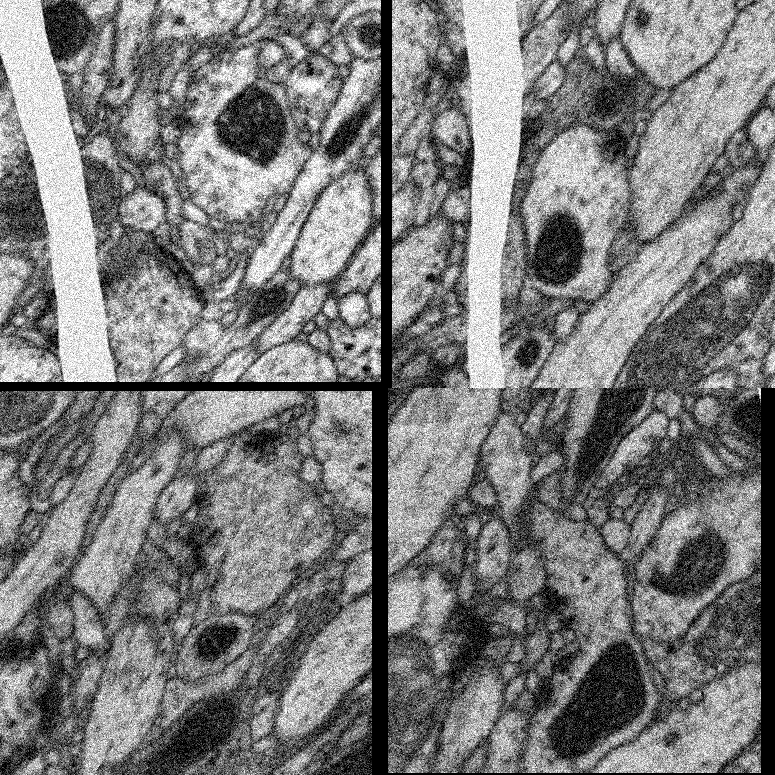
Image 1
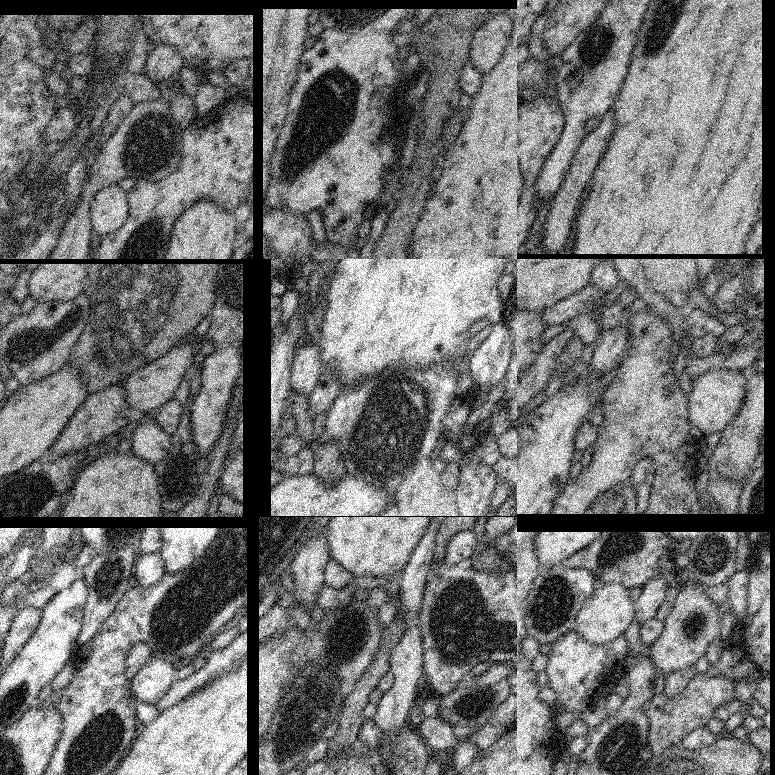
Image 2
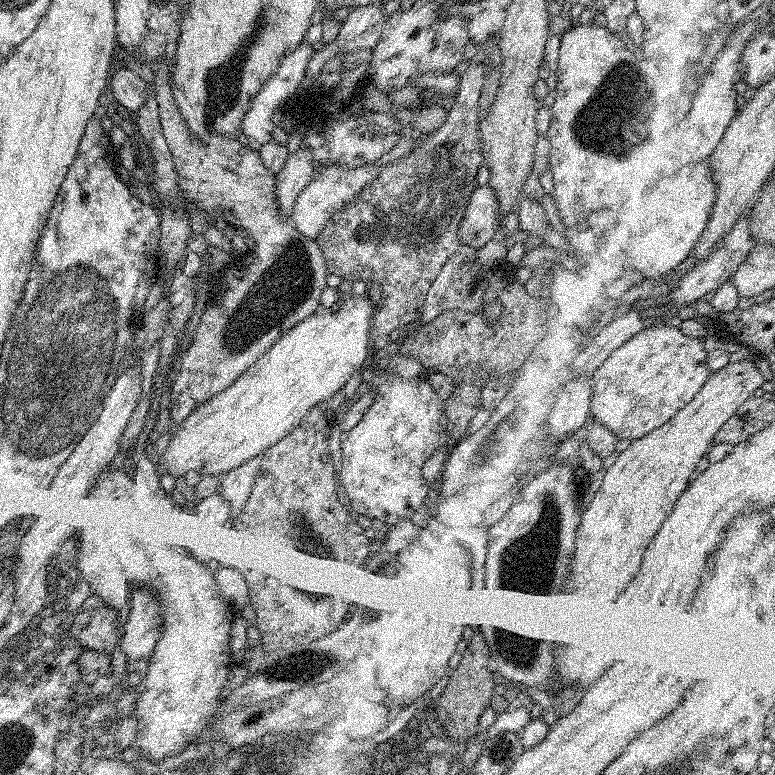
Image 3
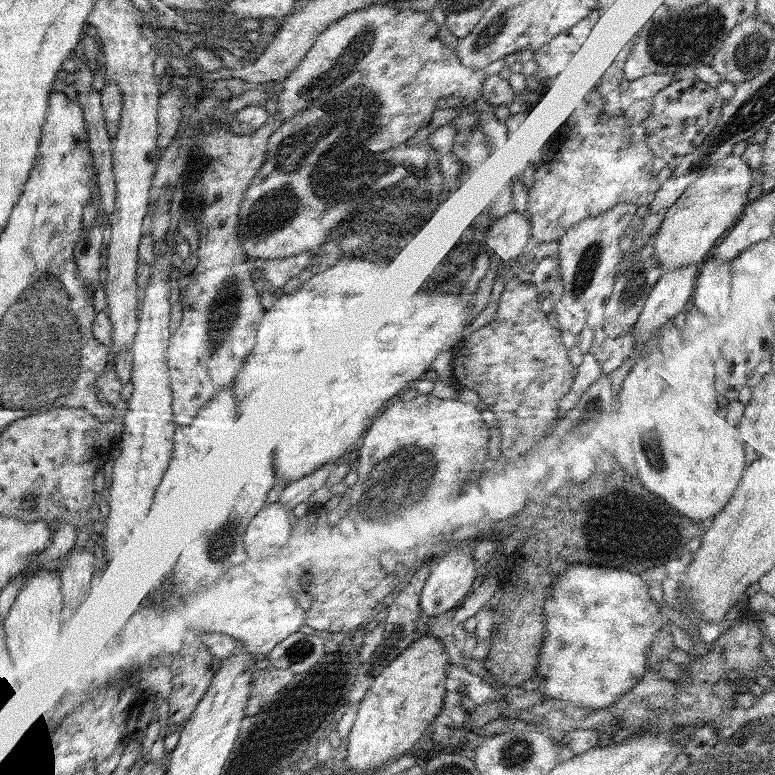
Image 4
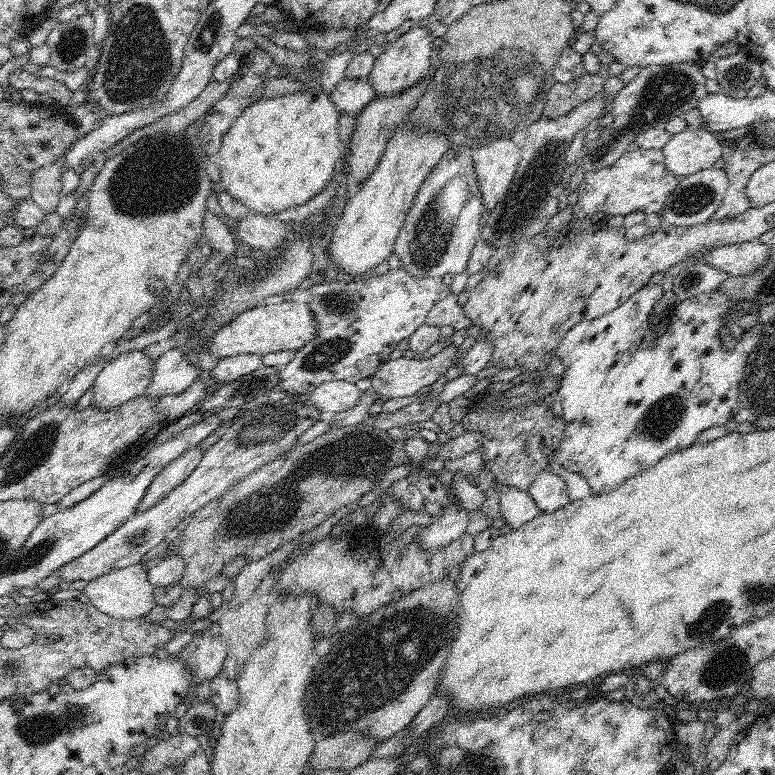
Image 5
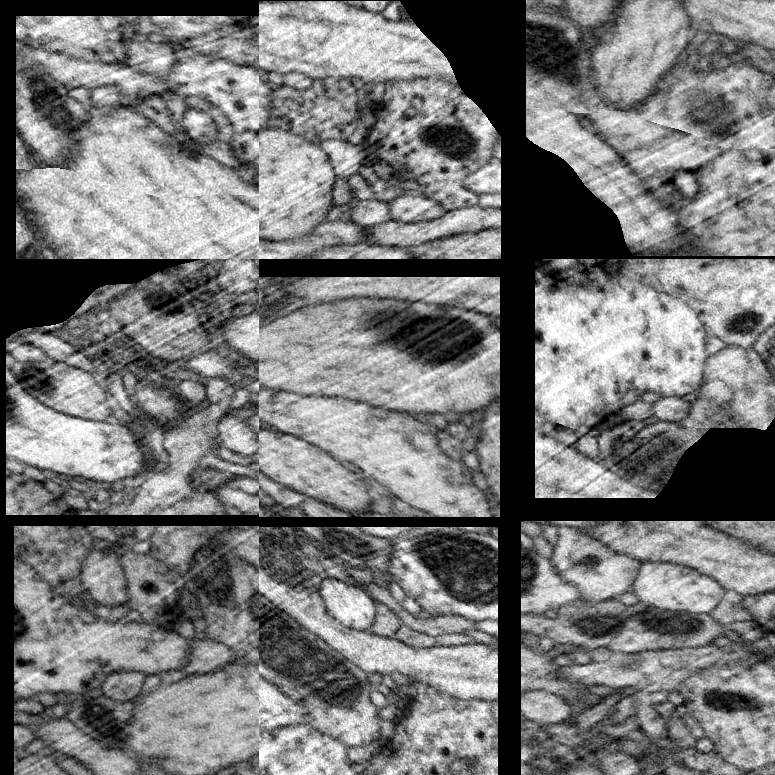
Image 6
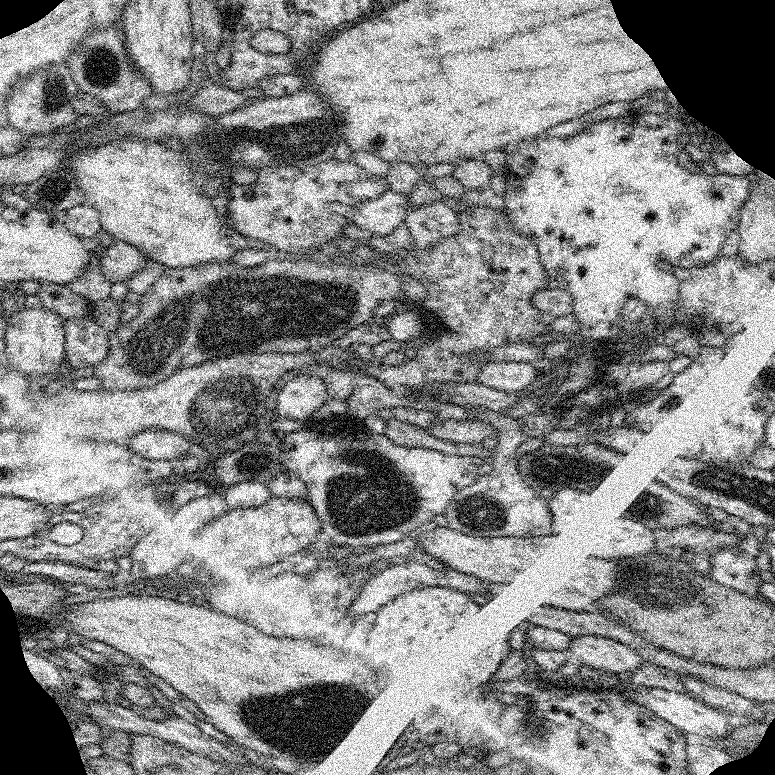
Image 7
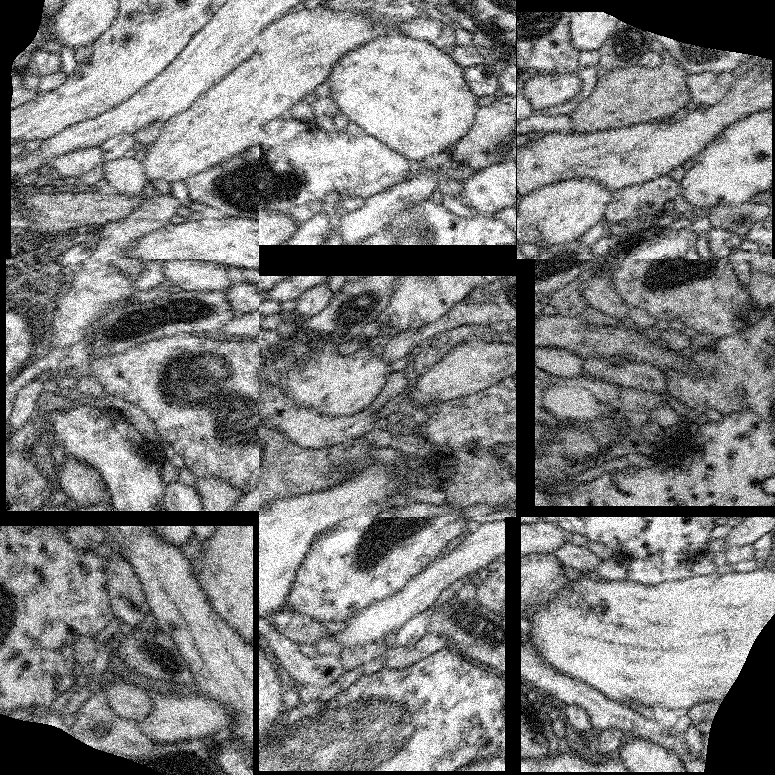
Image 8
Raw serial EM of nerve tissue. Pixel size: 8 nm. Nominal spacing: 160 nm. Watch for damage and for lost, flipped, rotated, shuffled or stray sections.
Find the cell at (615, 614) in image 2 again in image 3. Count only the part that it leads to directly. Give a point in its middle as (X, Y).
(660, 3)

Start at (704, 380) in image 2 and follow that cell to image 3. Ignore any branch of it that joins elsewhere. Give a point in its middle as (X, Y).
(140, 636)

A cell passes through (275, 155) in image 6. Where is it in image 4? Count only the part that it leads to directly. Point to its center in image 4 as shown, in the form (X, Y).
(691, 454)

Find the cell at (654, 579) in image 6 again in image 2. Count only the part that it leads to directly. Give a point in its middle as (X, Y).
(61, 279)

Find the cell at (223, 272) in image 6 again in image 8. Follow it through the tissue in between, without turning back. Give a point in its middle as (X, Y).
(75, 162)

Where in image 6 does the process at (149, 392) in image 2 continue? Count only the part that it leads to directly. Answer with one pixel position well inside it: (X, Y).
(404, 207)

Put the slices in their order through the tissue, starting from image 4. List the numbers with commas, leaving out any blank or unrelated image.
4, 1, 3, 8, 6, 7, 5, 2

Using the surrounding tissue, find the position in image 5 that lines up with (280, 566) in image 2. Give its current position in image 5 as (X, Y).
(225, 256)

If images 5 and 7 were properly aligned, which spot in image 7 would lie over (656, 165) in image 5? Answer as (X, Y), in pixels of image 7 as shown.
(750, 431)

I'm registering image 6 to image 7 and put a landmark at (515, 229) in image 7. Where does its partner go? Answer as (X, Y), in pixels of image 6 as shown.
(244, 77)

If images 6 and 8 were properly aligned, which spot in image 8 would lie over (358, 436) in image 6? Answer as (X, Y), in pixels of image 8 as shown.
(266, 169)

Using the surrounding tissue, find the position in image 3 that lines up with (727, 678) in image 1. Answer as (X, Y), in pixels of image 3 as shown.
(375, 278)

